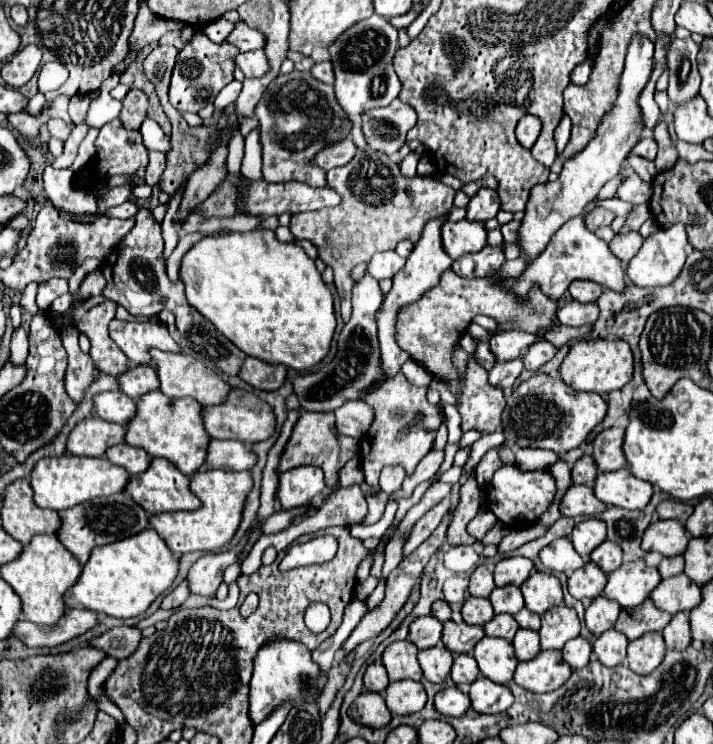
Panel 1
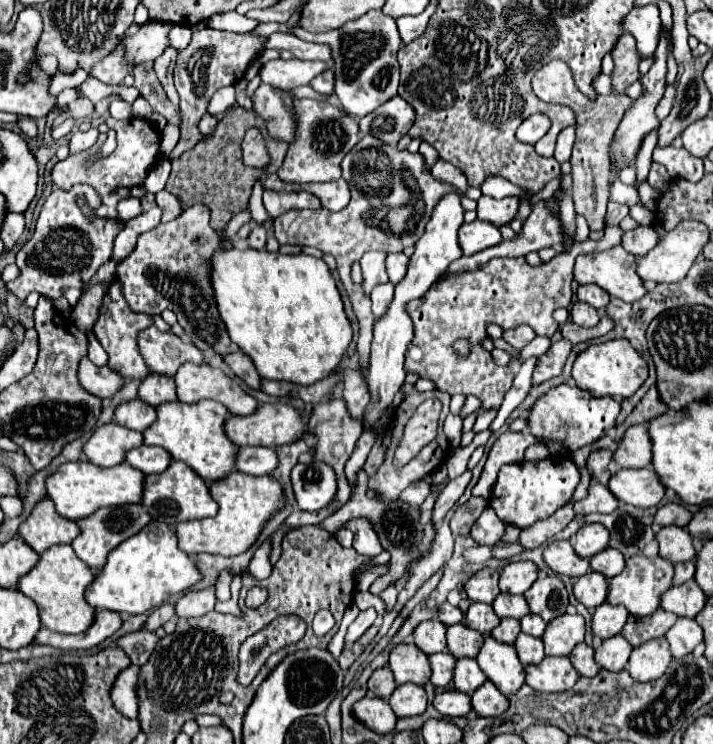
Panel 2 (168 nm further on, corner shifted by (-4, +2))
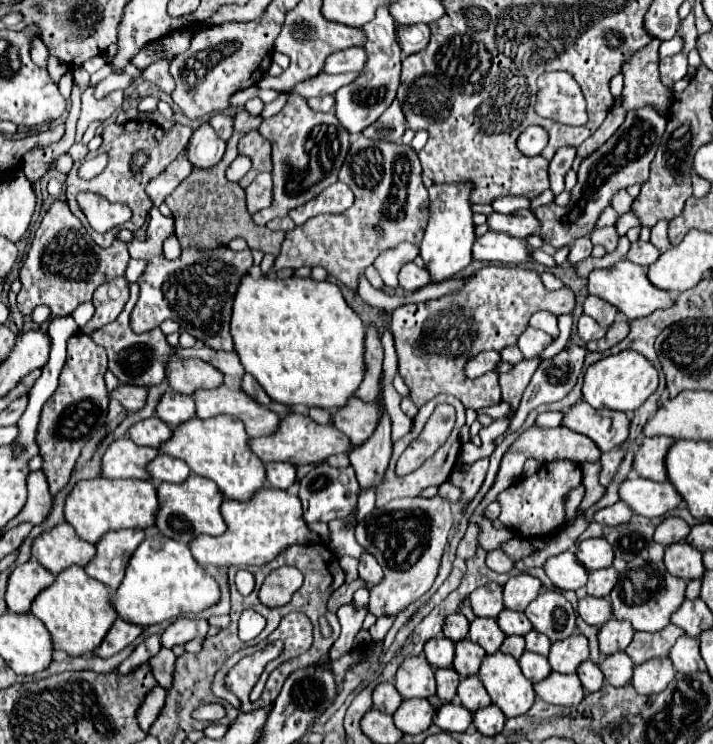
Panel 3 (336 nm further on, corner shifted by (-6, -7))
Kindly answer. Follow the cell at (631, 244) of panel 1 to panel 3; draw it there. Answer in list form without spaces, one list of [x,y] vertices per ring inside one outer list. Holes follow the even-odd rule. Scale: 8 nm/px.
[[[634,241],[632,245],[630,245],[630,251],[628,251],[628,255],[626,255],[632,263],[638,263],[638,265],[642,265],[642,267],[648,267],[648,265],[652,265],[658,257],[660,257],[660,251],[650,243],[650,241]]]

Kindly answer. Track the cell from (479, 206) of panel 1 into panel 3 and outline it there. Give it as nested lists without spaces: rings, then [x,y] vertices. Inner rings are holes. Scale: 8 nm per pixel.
[[[520,209],[516,213],[510,215],[502,215],[502,213],[490,213],[488,215],[488,227],[492,231],[500,231],[500,233],[508,233],[512,237],[524,239],[530,233],[534,233],[534,227],[538,229],[538,219],[534,217],[532,211],[528,209]]]

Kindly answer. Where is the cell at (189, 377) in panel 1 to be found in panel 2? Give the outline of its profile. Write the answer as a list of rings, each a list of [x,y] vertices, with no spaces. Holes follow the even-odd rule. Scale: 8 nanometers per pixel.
[[[182,364],[174,376],[178,400],[186,404],[196,404],[204,398],[222,402],[230,408],[230,414],[248,416],[256,412],[258,400],[246,394],[236,382],[232,382],[220,368],[208,364]]]

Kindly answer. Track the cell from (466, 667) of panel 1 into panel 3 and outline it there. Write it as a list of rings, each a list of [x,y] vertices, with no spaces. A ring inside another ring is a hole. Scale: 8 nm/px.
[[[470,675],[470,677],[464,677],[460,679],[460,685],[458,685],[458,699],[462,701],[462,705],[470,711],[476,711],[480,707],[486,707],[490,705],[490,697],[482,685],[482,681],[478,679],[478,675]]]

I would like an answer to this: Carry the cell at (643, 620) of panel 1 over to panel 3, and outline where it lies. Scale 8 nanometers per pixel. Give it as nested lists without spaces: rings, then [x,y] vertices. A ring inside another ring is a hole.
[[[666,625],[666,629],[658,633],[634,633],[634,639],[626,647],[626,653],[630,655],[634,665],[640,665],[654,657],[668,657],[670,647],[680,635],[682,629],[678,629],[676,625]]]

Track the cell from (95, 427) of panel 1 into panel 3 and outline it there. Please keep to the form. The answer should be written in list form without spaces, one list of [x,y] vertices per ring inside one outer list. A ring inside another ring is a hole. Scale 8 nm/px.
[[[128,437],[116,439],[102,457],[102,477],[106,479],[148,479],[146,463],[158,455],[158,449],[134,445]]]

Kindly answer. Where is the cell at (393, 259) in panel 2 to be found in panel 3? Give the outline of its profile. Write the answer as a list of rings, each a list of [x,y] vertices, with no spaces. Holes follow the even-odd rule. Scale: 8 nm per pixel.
[[[406,263],[398,273],[398,281],[400,281],[400,287],[404,291],[416,291],[422,285],[430,283],[430,275],[428,275],[426,269],[416,267],[414,263]]]

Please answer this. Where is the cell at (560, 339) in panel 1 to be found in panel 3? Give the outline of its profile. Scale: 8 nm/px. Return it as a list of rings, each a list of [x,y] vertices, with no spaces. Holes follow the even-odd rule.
[[[622,317],[622,319],[616,319],[610,327],[608,327],[608,333],[602,337],[602,339],[598,339],[598,341],[588,341],[586,343],[586,349],[588,351],[606,351],[606,349],[610,349],[612,345],[616,345],[616,343],[620,343],[626,335],[628,335],[628,331],[630,331],[630,327],[626,325],[628,321]]]

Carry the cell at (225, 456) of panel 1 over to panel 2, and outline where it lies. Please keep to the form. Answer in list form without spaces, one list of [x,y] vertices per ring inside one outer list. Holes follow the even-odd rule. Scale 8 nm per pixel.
[[[240,448],[236,466],[244,474],[270,476],[278,468],[278,456],[274,448]]]

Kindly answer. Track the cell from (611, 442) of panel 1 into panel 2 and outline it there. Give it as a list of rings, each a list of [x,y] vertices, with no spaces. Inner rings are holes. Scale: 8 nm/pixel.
[[[646,424],[626,430],[618,450],[614,452],[614,462],[620,468],[646,468],[652,464],[652,442]]]

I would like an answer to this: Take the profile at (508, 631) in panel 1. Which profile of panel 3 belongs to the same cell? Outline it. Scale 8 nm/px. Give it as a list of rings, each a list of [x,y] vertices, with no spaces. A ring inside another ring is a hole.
[[[506,637],[502,647],[500,647],[500,651],[520,659],[520,655],[524,653],[524,637]]]

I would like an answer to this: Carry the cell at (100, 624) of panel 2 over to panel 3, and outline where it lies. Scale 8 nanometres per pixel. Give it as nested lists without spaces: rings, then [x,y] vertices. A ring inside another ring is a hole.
[[[118,619],[110,627],[110,633],[106,635],[106,641],[98,649],[94,649],[94,655],[96,657],[112,657],[114,653],[118,653],[126,645],[130,645],[140,633],[142,633],[140,625],[130,625],[130,623],[122,621],[122,619]]]

